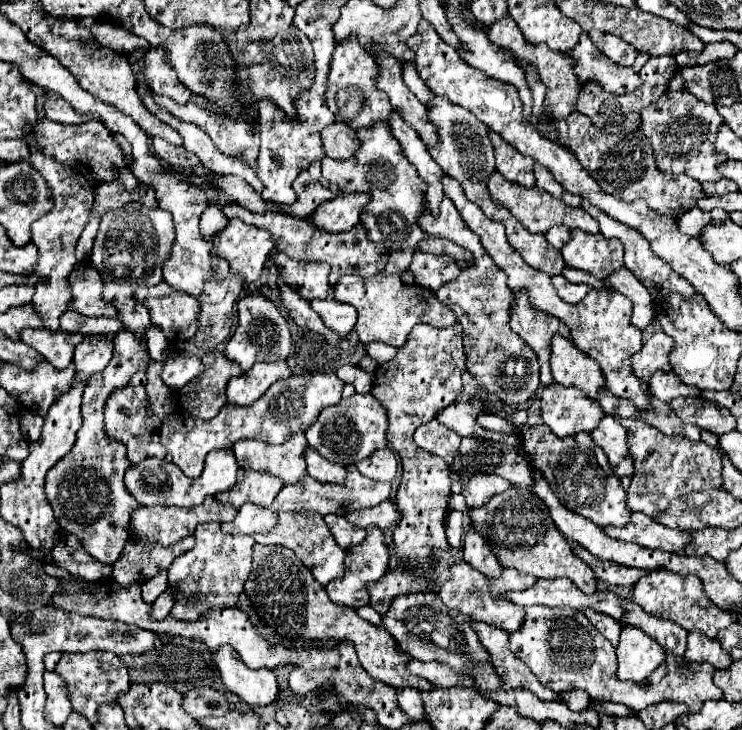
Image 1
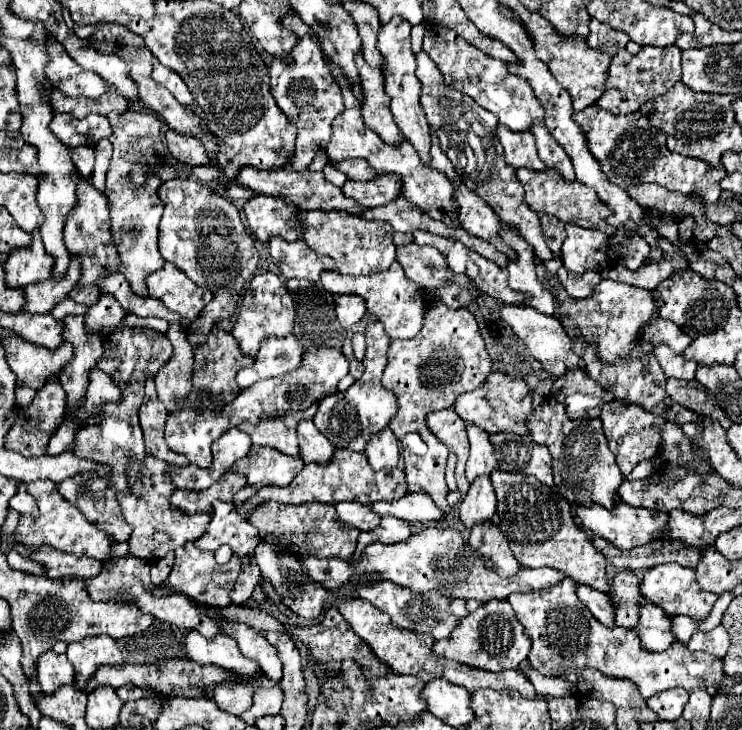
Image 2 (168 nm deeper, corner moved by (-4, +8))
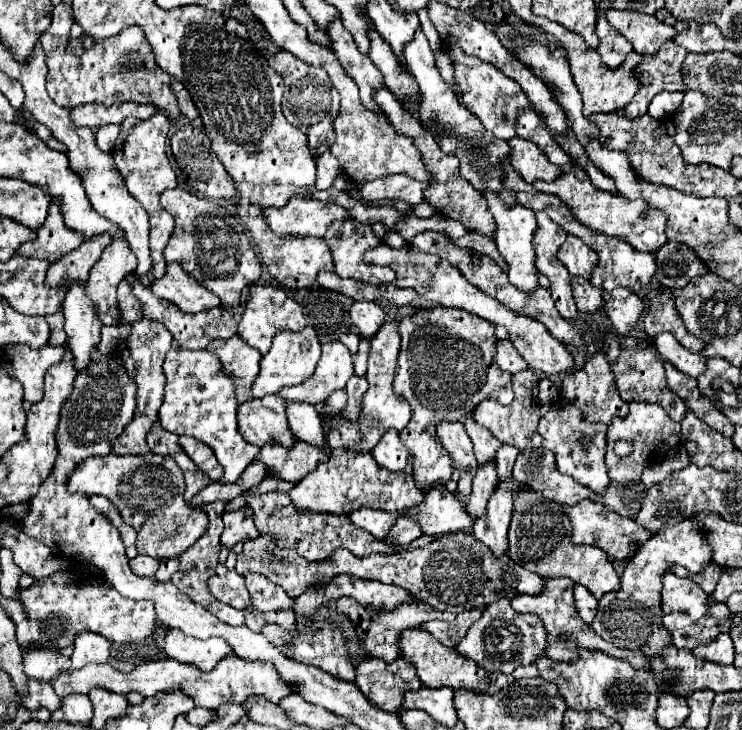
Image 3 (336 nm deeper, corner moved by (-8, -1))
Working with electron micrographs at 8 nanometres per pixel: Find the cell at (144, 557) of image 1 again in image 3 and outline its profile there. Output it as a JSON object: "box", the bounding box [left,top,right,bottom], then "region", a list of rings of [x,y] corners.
{"box":[67,454,209,560],"region":[[[145,454],[145,456],[95,456],[83,460],[67,478],[69,492],[83,492],[87,496],[107,496],[121,512],[125,524],[137,530],[139,554],[153,556],[157,560],[181,556],[191,548],[207,530],[209,518],[201,508],[189,508],[183,500],[185,482],[177,464],[169,456]]]}

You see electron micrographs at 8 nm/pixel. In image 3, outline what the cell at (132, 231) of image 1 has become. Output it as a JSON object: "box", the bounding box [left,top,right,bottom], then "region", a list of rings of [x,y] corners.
{"box":[113,112,177,286],"region":[[[155,112],[147,120],[125,118],[119,126],[121,126],[121,132],[119,132],[115,148],[113,148],[113,158],[115,158],[115,164],[117,164],[119,172],[123,174],[125,182],[127,182],[127,190],[147,210],[149,222],[151,222],[151,260],[153,260],[153,266],[145,276],[135,276],[135,280],[139,284],[151,286],[157,278],[161,278],[161,274],[165,274],[167,262],[163,258],[163,250],[169,242],[169,236],[171,236],[173,228],[175,228],[173,216],[169,212],[161,210],[161,206],[159,206],[161,192],[177,186],[177,176],[175,176],[173,168],[169,164],[169,158],[165,154],[167,132],[169,132],[171,124],[169,124],[169,118],[163,112]]]}

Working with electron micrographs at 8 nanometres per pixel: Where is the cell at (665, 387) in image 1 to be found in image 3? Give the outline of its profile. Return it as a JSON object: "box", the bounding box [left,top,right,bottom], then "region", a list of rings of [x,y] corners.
{"box":[653,332,707,378],"region":[[[663,332],[653,342],[655,342],[661,358],[671,362],[681,374],[685,374],[689,378],[699,378],[701,372],[705,372],[707,360],[701,354],[693,354],[687,348],[683,348],[681,344],[677,344],[677,340],[669,332]]]}

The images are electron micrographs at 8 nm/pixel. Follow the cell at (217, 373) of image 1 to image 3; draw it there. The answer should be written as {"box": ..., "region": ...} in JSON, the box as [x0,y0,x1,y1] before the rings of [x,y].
{"box":[207,336,261,404],"region":[[[239,336],[211,340],[207,350],[221,360],[223,372],[229,374],[235,386],[239,386],[239,404],[251,400],[251,384],[259,372],[261,354],[255,348],[249,348],[249,344],[245,344]]]}

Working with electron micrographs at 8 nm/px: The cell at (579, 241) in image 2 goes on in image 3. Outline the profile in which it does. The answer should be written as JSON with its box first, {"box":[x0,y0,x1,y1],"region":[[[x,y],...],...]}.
{"box":[557,234,597,280],"region":[[[571,234],[567,236],[565,244],[559,248],[557,258],[567,266],[571,276],[583,276],[585,280],[591,278],[591,270],[597,264],[597,252]]]}

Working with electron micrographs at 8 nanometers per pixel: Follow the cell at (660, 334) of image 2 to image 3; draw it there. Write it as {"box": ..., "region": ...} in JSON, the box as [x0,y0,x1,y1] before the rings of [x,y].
{"box":[643,288,705,352],"region":[[[659,288],[647,294],[647,312],[643,320],[643,332],[647,338],[657,338],[661,332],[671,332],[679,344],[683,344],[691,352],[701,352],[705,346],[695,336],[685,332],[675,308],[673,308],[673,294],[667,288]]]}

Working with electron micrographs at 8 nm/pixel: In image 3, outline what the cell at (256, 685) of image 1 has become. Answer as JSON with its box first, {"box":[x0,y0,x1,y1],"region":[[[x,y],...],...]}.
{"box":[165,630,233,672],"region":[[[169,630],[165,636],[165,652],[183,664],[191,664],[203,672],[209,672],[225,656],[231,656],[233,648],[225,644],[225,640],[221,638],[197,640],[197,638],[185,636],[183,632]]]}

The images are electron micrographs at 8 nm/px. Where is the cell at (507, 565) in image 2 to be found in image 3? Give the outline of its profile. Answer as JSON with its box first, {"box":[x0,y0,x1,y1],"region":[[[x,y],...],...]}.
{"box":[473,478,527,556],"region":[[[513,478],[503,480],[489,498],[487,504],[487,516],[481,520],[475,520],[473,524],[473,536],[483,542],[493,556],[505,556],[507,554],[507,530],[509,520],[513,514],[513,496],[519,488],[527,488],[527,484],[515,482]]]}

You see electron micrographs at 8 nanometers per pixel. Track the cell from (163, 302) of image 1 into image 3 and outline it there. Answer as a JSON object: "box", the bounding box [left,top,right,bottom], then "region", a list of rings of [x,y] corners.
{"box":[151,262,219,314],"region":[[[177,262],[167,264],[165,276],[151,284],[151,292],[185,314],[197,314],[219,306],[219,298],[197,284]]]}

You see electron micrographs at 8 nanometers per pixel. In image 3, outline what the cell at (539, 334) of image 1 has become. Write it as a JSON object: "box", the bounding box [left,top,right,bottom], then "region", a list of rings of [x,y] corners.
{"box":[483,192,539,294],"region":[[[483,192],[483,196],[487,198],[489,212],[493,214],[495,224],[497,224],[495,242],[497,242],[497,250],[509,264],[507,274],[509,274],[511,284],[517,286],[525,294],[533,294],[539,288],[539,280],[537,280],[539,272],[535,266],[535,246],[533,246],[533,238],[535,238],[535,230],[537,230],[535,212],[521,204],[517,204],[517,208],[505,208],[505,204],[501,204],[501,200],[497,200],[497,196],[493,196],[493,192]]]}

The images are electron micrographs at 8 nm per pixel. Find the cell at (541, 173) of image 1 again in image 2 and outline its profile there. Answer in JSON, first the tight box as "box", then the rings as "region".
{"box":[529,123,575,181],"region":[[[533,123],[533,127],[529,131],[535,135],[541,161],[549,169],[557,169],[567,181],[575,181],[573,163],[571,163],[569,155],[565,155],[565,151],[561,151],[561,147],[557,147],[557,141],[549,135],[549,131],[545,131],[545,123]]]}

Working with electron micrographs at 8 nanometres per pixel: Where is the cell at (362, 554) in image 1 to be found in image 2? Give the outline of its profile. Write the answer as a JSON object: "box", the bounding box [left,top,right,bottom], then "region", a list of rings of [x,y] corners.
{"box":[353,517,411,559],"region":[[[381,517],[379,527],[375,527],[373,531],[362,531],[360,533],[353,559],[357,559],[359,551],[364,550],[365,545],[369,545],[369,543],[379,542],[391,545],[407,539],[409,535],[411,535],[411,525],[409,523],[405,523],[401,519],[395,519],[395,517]]]}

